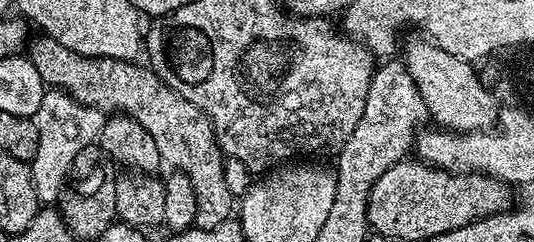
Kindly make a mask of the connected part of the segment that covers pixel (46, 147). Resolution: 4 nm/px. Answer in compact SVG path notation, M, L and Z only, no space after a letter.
M48 90L44 94L44 102L40 102L40 110L32 119L38 127L36 154L34 159L29 161L32 182L36 186L39 205L54 206L57 205L58 195L66 184L72 162L76 162L76 154L80 154L80 150L84 150L101 137L107 117L99 108L84 106L66 92Z

